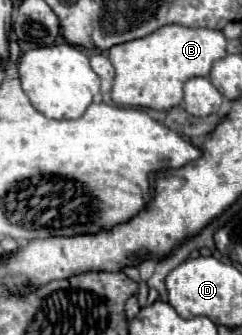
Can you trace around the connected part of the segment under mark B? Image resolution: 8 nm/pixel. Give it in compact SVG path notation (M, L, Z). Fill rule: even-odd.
M178 24L162 26L146 38L124 42L108 50L116 70L112 100L120 106L170 110L182 104L182 86L194 76L208 76L212 64L226 56L226 38L220 30L184 28Z

